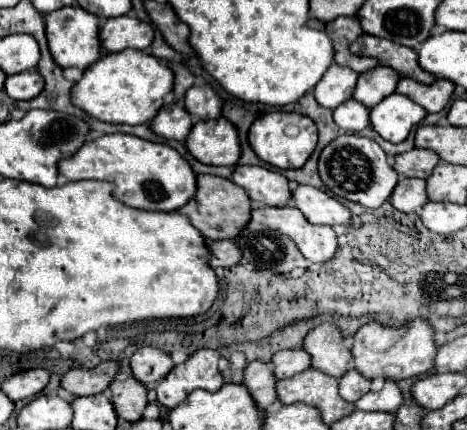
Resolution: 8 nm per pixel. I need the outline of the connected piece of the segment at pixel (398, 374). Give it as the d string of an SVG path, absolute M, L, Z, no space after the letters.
M417 318L401 328L387 328L377 322L369 322L361 326L353 336L353 362L355 370L365 378L387 378L387 380L403 380L419 374L427 374L433 368L437 346L433 344L433 328L427 320Z

